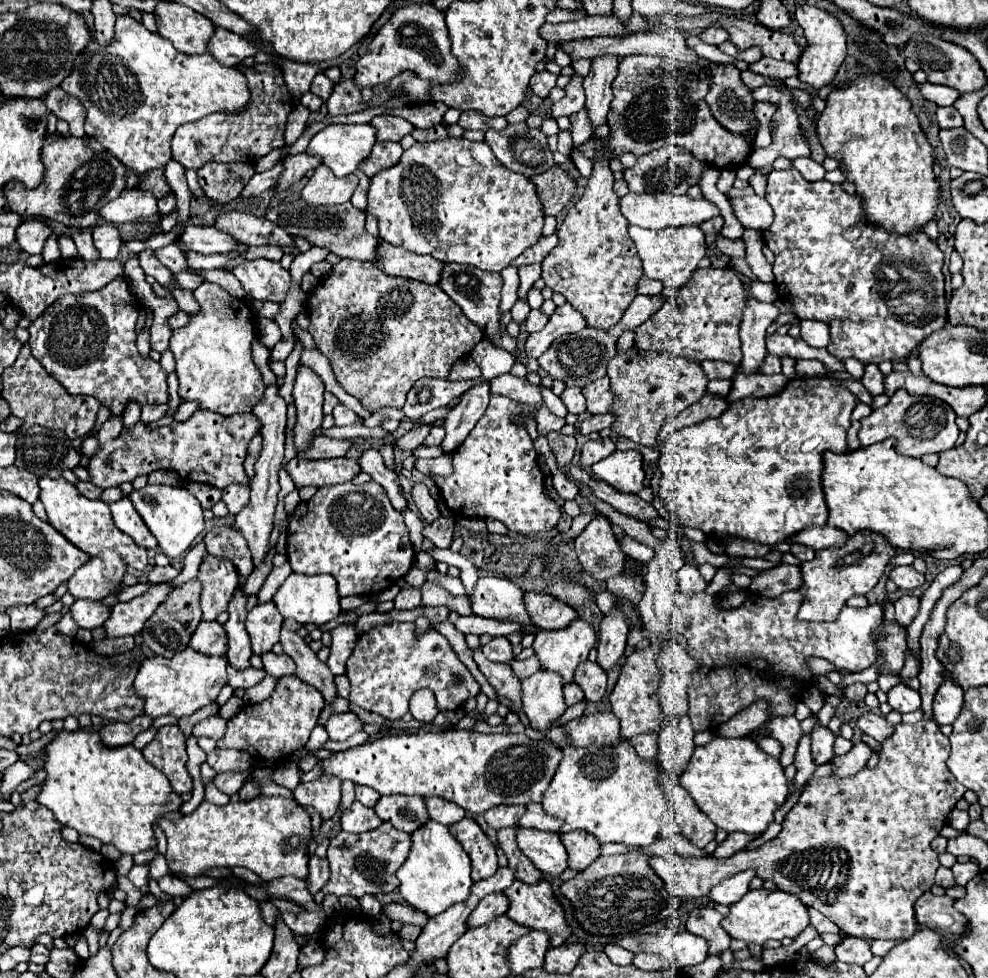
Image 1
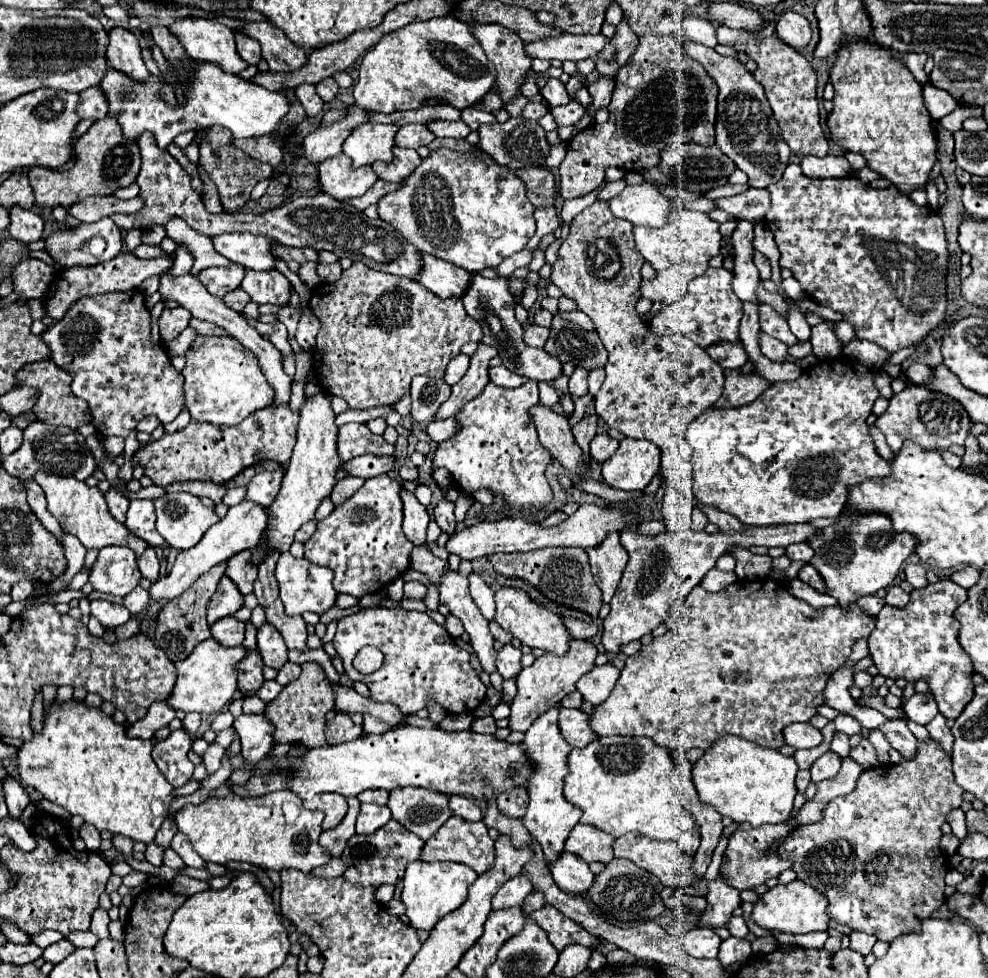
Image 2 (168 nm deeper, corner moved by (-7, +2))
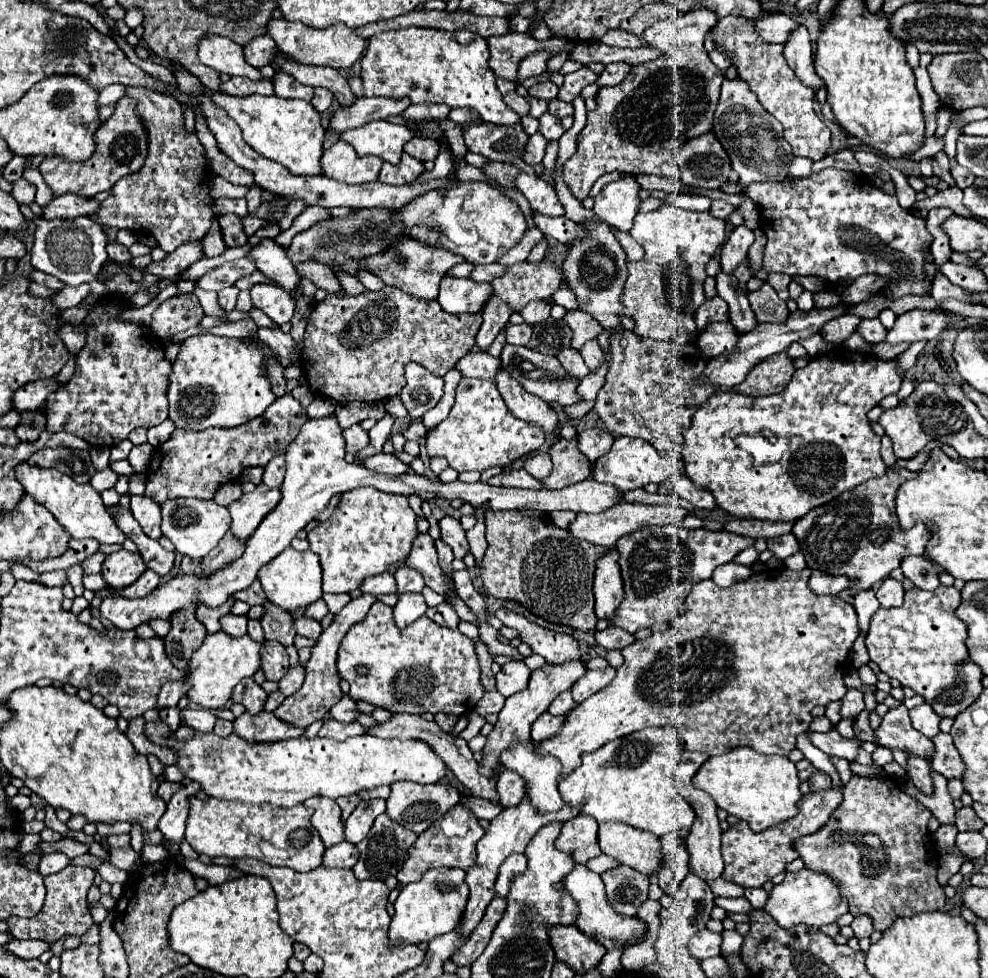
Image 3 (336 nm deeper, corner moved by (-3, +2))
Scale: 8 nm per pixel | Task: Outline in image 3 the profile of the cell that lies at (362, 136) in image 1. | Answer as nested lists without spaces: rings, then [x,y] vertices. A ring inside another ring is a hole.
[[[376,120],[364,126],[346,130],[342,134],[342,140],[352,144],[358,156],[374,154],[390,164],[398,164],[404,152],[404,144],[410,142],[412,136],[414,134],[406,126],[392,124],[386,120]]]

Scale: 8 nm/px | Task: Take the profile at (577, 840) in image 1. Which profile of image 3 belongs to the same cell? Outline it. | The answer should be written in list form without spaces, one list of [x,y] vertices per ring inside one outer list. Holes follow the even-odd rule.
[[[578,814],[576,818],[562,824],[554,846],[568,854],[576,864],[586,864],[590,858],[600,854],[596,830],[598,824],[592,816]]]

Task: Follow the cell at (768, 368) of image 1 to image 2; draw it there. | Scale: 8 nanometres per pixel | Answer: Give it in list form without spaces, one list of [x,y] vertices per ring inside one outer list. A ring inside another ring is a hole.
[[[760,334],[760,348],[762,354],[768,356],[772,362],[786,362],[786,354],[788,354],[788,346],[768,334]]]

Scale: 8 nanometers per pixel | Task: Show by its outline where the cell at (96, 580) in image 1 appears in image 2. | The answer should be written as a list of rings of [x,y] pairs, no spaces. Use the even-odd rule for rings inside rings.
[[[106,546],[96,558],[88,582],[98,592],[126,596],[138,586],[140,578],[142,574],[132,550],[126,546]]]

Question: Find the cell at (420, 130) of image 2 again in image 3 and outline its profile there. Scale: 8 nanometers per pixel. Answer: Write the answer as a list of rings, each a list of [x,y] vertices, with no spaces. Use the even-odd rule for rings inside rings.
[[[414,136],[414,138],[404,146],[404,152],[406,152],[406,154],[410,154],[410,156],[422,160],[422,162],[426,162],[426,160],[436,160],[436,158],[438,158],[438,150],[440,150],[440,146],[438,146],[436,140],[432,140],[432,138],[418,138],[418,136]]]

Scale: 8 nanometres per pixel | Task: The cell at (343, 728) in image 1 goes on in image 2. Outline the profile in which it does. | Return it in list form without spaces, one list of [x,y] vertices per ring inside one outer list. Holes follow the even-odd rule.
[[[336,714],[330,722],[326,722],[326,740],[328,744],[342,744],[356,740],[362,734],[362,726],[354,724],[348,714]]]

